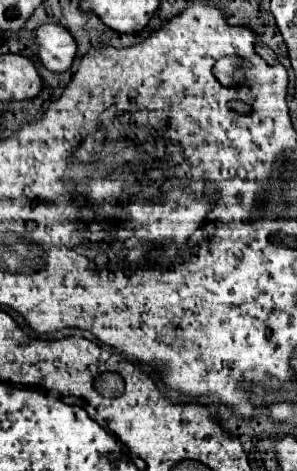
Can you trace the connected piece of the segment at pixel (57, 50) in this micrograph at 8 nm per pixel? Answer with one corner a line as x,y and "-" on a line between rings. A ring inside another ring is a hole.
44,24
36,30
38,56
52,72
66,72
76,56
74,36
58,24

